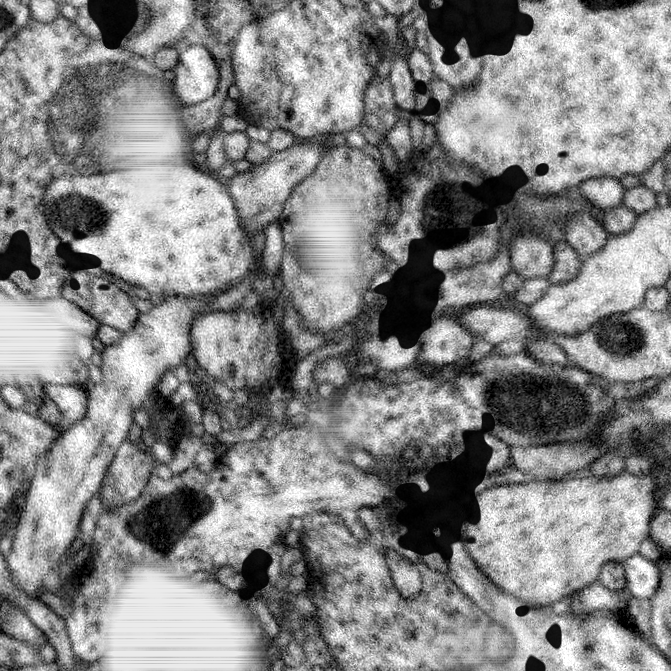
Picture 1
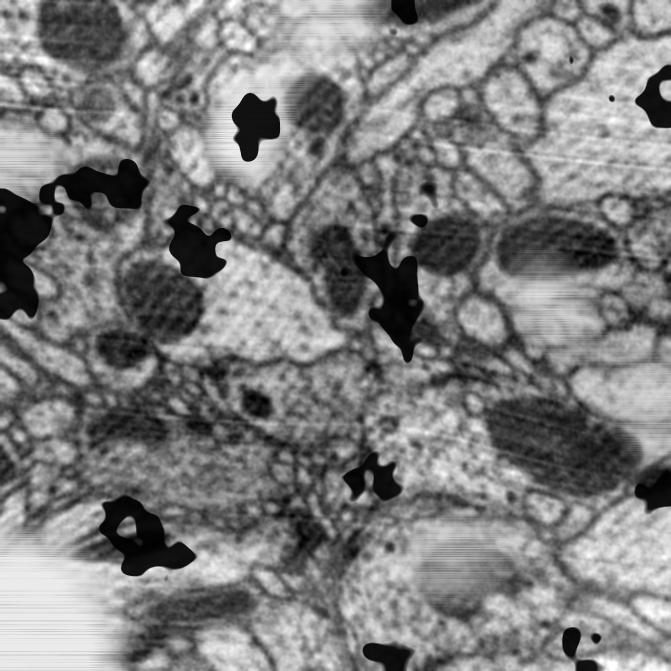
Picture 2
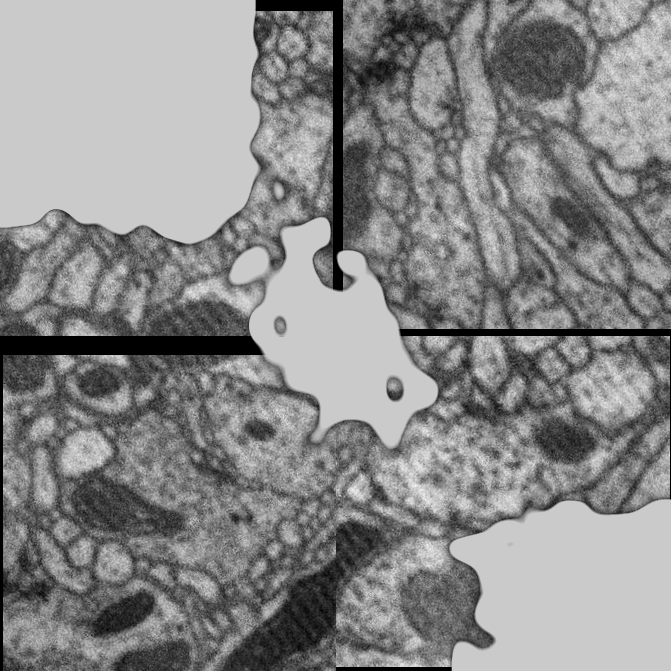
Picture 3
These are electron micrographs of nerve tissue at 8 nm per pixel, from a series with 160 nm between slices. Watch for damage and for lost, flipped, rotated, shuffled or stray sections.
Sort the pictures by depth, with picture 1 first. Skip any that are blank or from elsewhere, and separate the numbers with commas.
1, 2, 3

